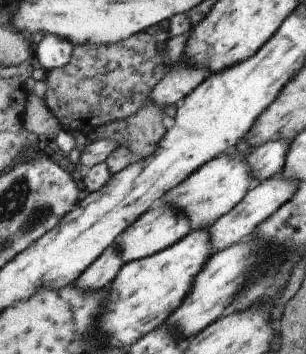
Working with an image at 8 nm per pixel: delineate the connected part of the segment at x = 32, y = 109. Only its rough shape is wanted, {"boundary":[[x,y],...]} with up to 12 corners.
{"boundary":[[27,90],[23,126],[36,135],[63,130],[46,102]]}

